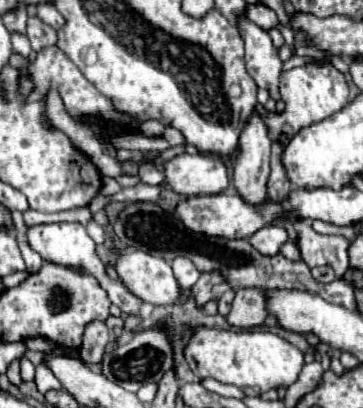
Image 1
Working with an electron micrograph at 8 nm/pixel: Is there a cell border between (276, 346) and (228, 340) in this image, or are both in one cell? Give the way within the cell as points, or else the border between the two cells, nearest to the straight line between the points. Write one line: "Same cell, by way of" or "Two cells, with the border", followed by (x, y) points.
Same cell, by way of (253, 341)

